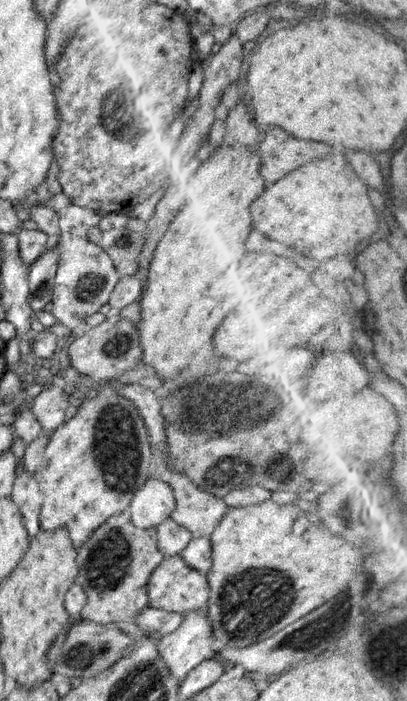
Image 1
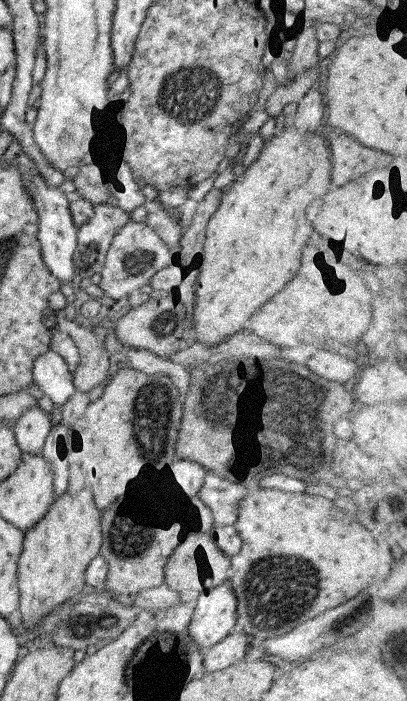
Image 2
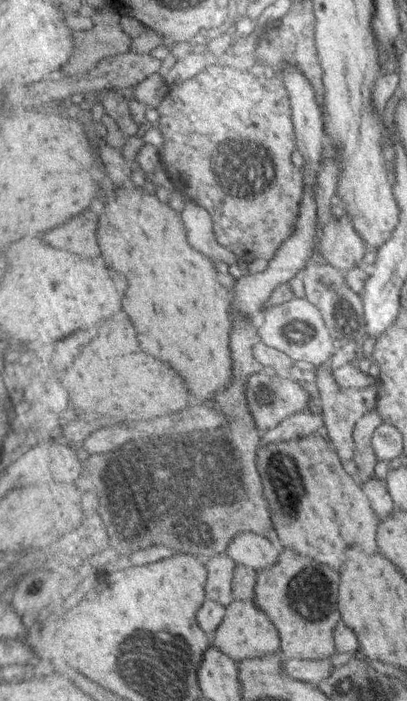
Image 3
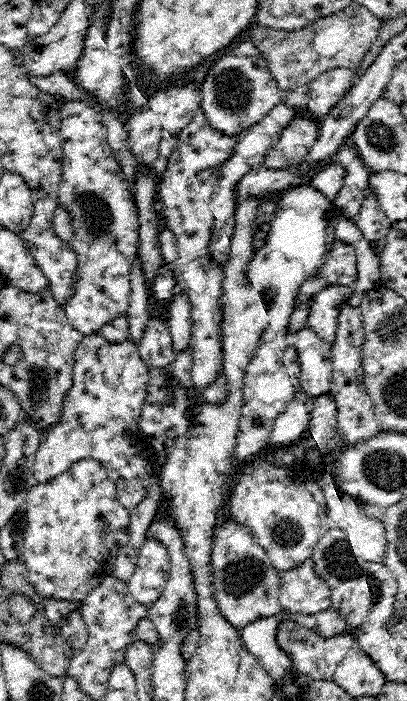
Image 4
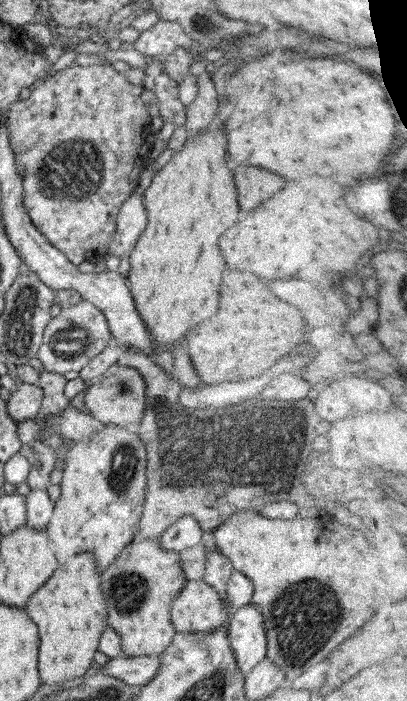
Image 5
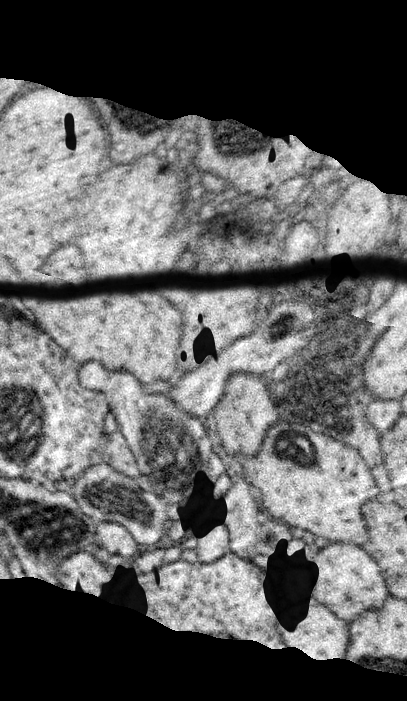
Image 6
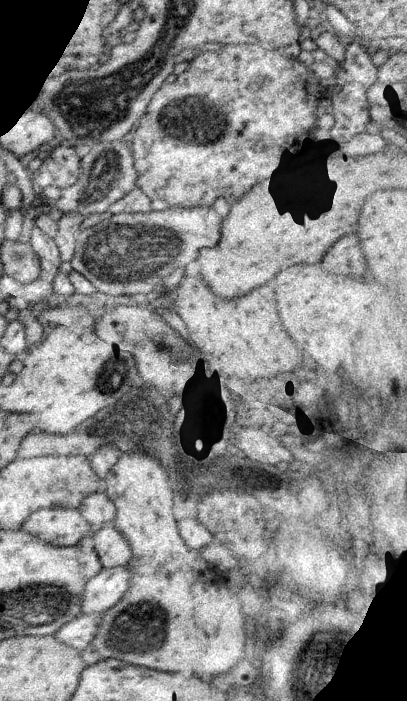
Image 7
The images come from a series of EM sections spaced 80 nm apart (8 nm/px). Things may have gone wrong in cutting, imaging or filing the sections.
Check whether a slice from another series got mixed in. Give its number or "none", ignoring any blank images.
4

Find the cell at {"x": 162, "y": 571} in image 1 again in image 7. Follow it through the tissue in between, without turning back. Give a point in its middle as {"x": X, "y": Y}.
{"x": 61, "y": 527}

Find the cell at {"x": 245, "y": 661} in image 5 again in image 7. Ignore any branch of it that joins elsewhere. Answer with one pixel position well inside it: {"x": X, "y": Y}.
{"x": 104, "y": 590}

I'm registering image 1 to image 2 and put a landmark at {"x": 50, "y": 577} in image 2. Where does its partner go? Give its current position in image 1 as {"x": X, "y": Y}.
{"x": 29, "y": 606}

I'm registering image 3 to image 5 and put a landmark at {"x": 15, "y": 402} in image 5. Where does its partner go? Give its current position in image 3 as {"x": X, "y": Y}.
{"x": 367, "y": 375}

